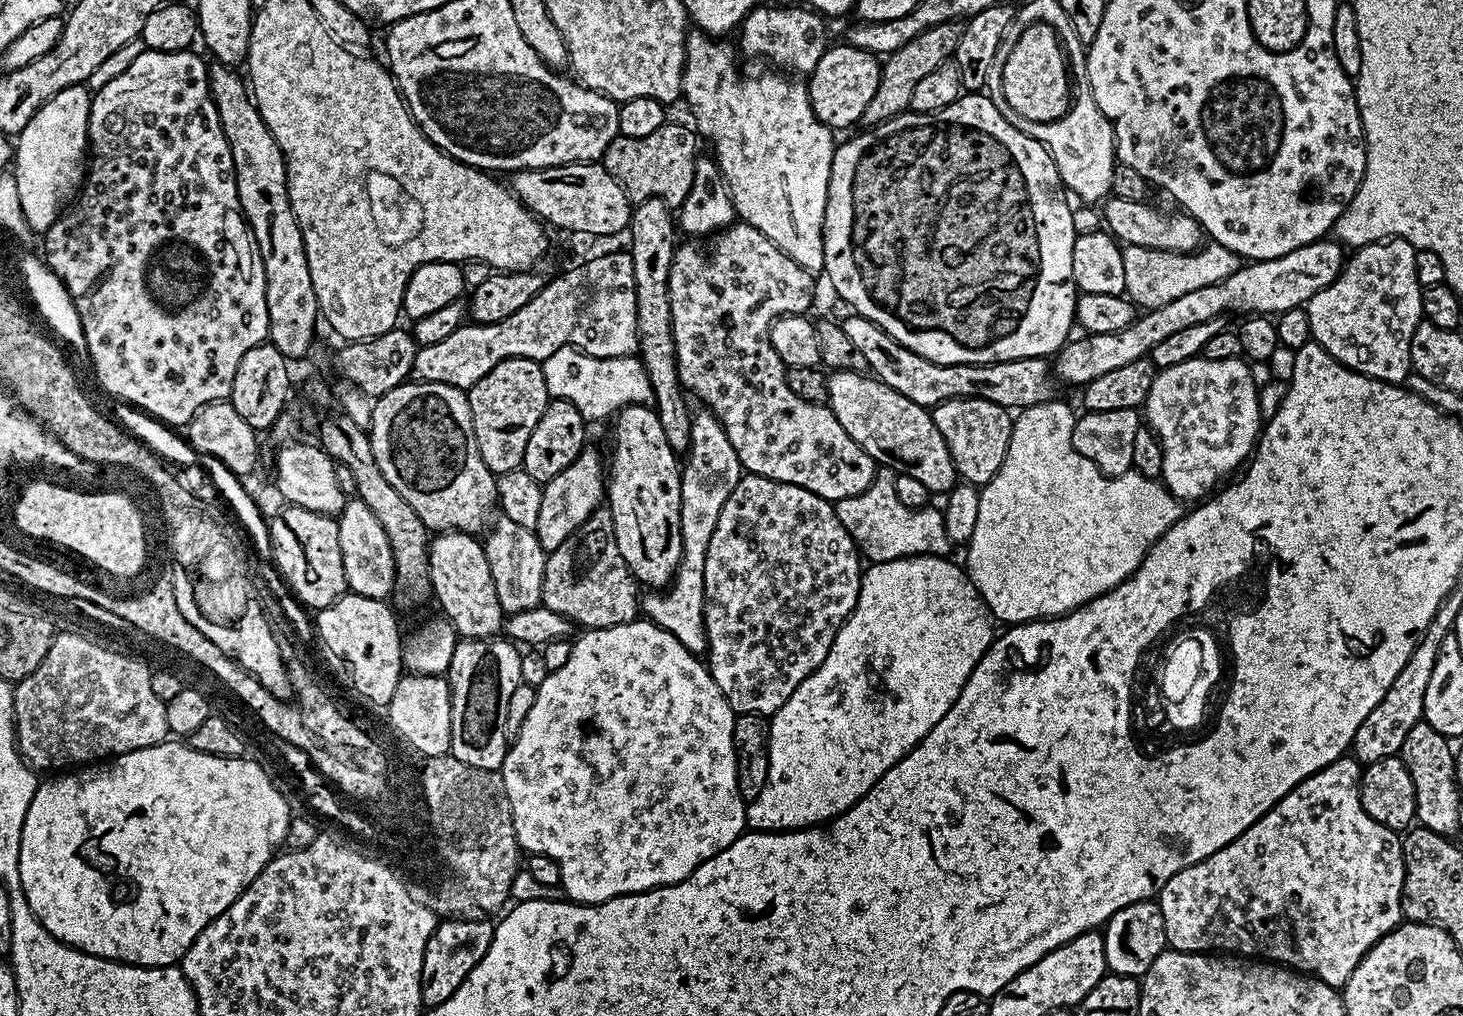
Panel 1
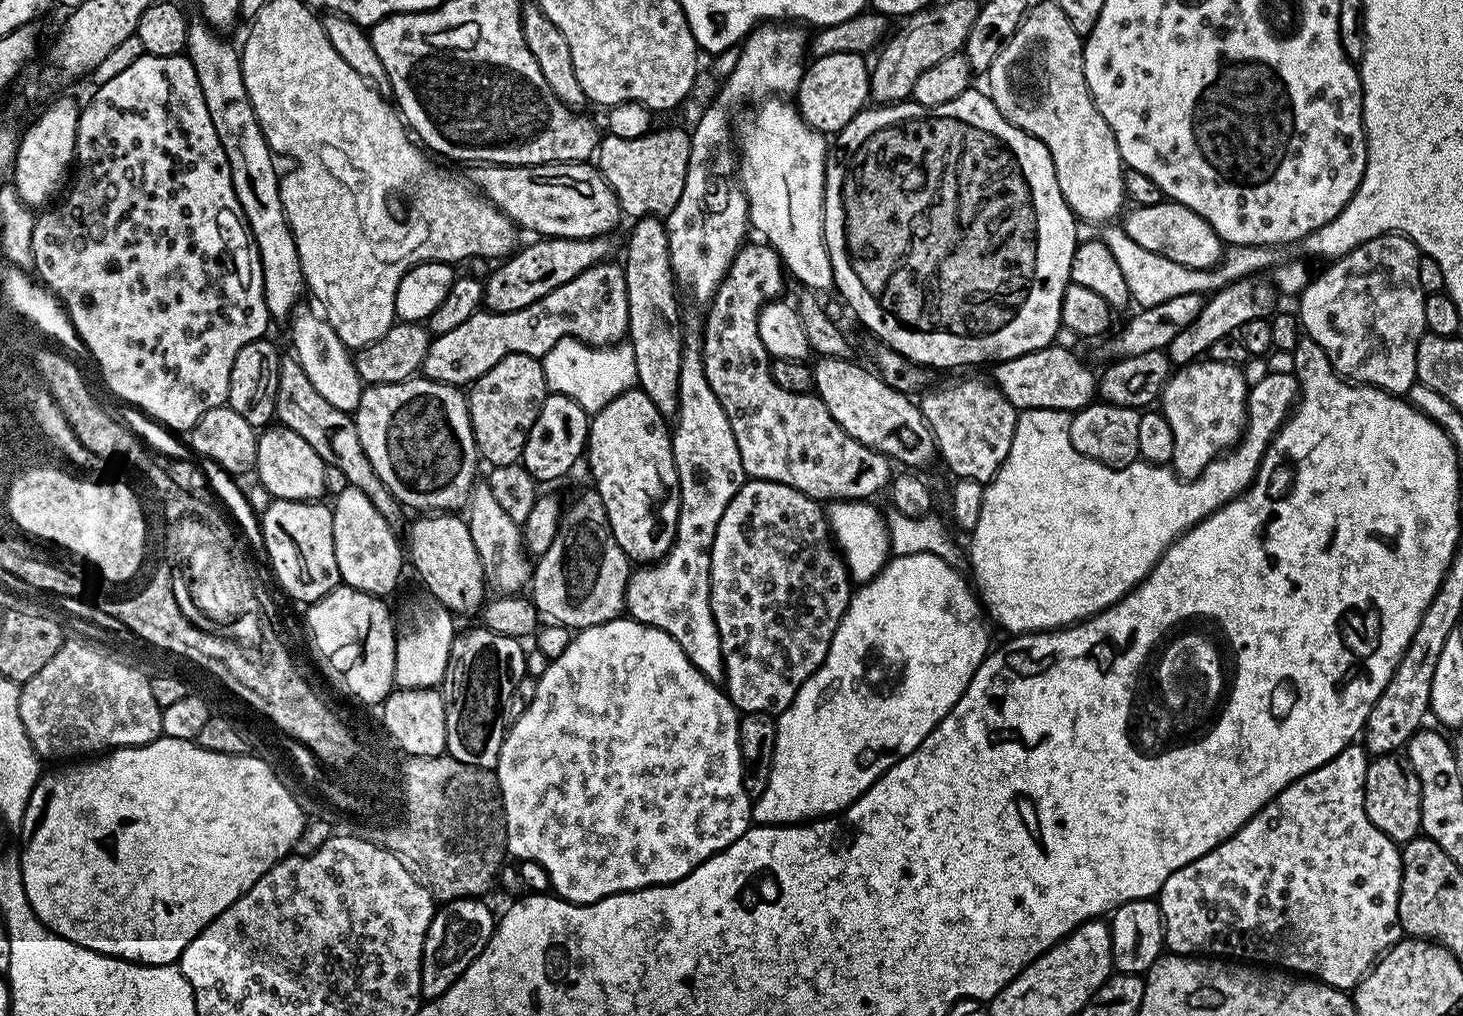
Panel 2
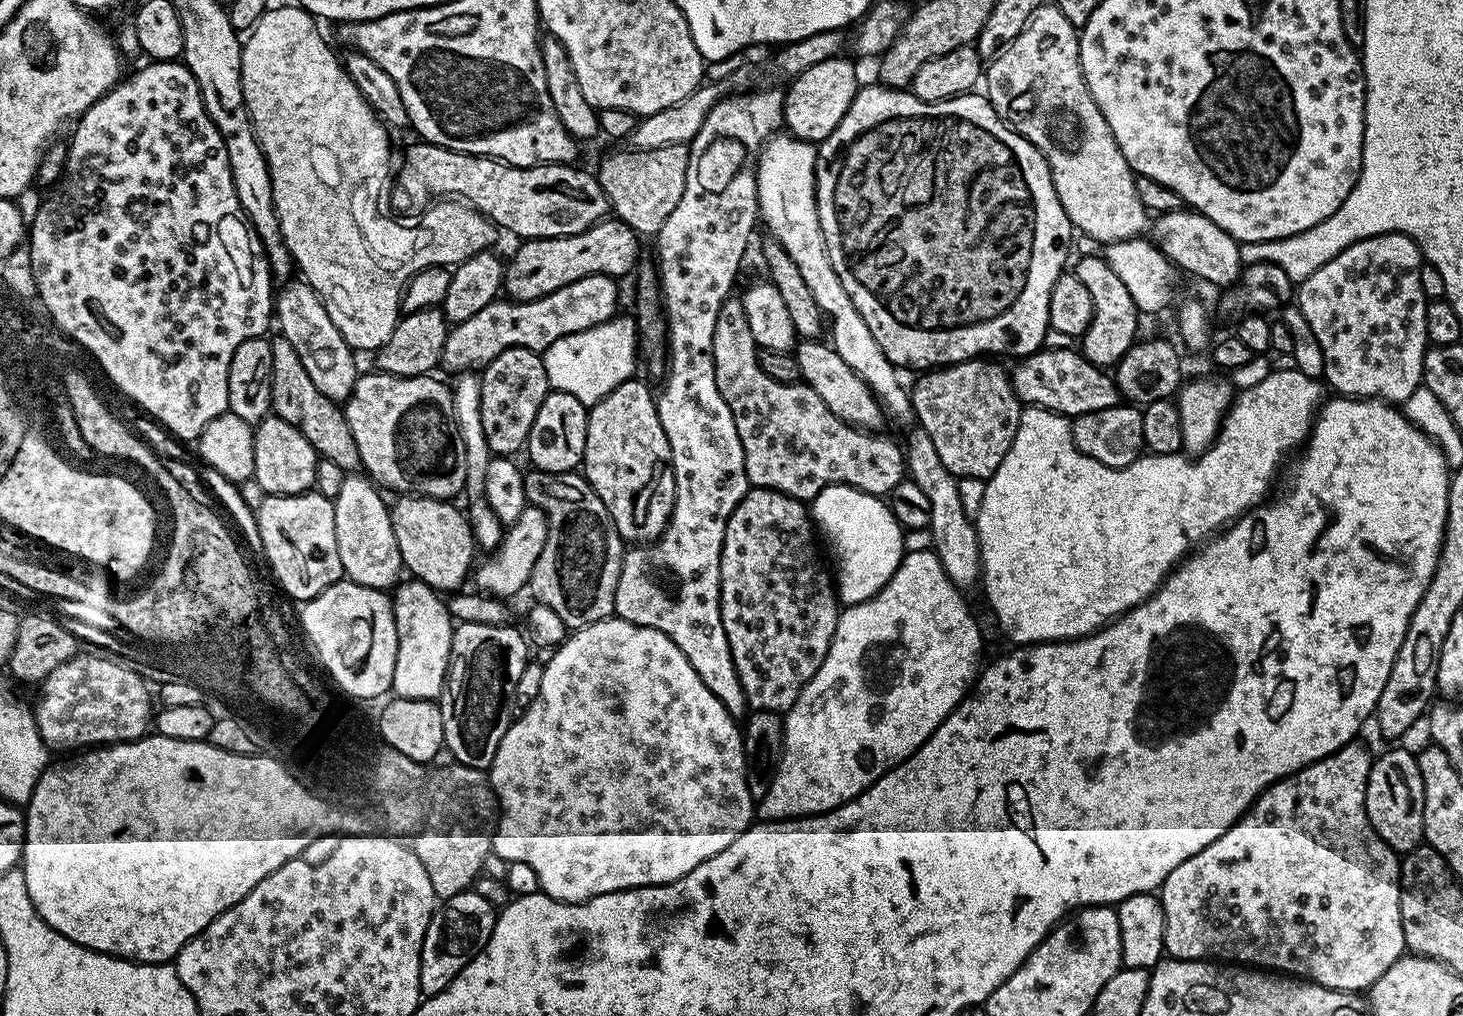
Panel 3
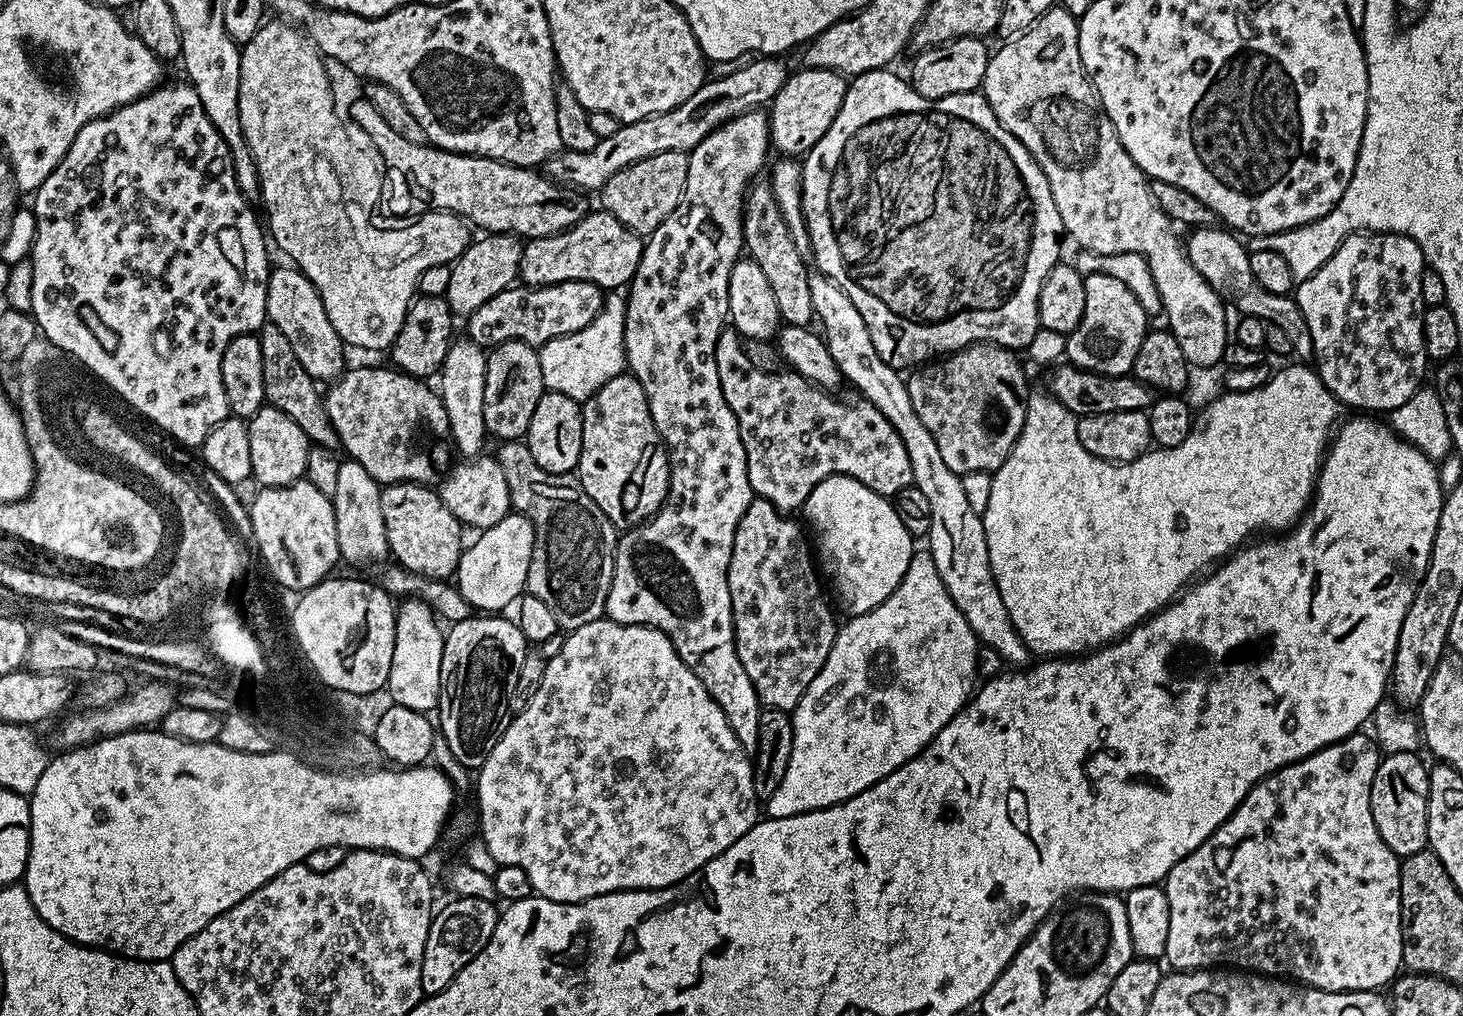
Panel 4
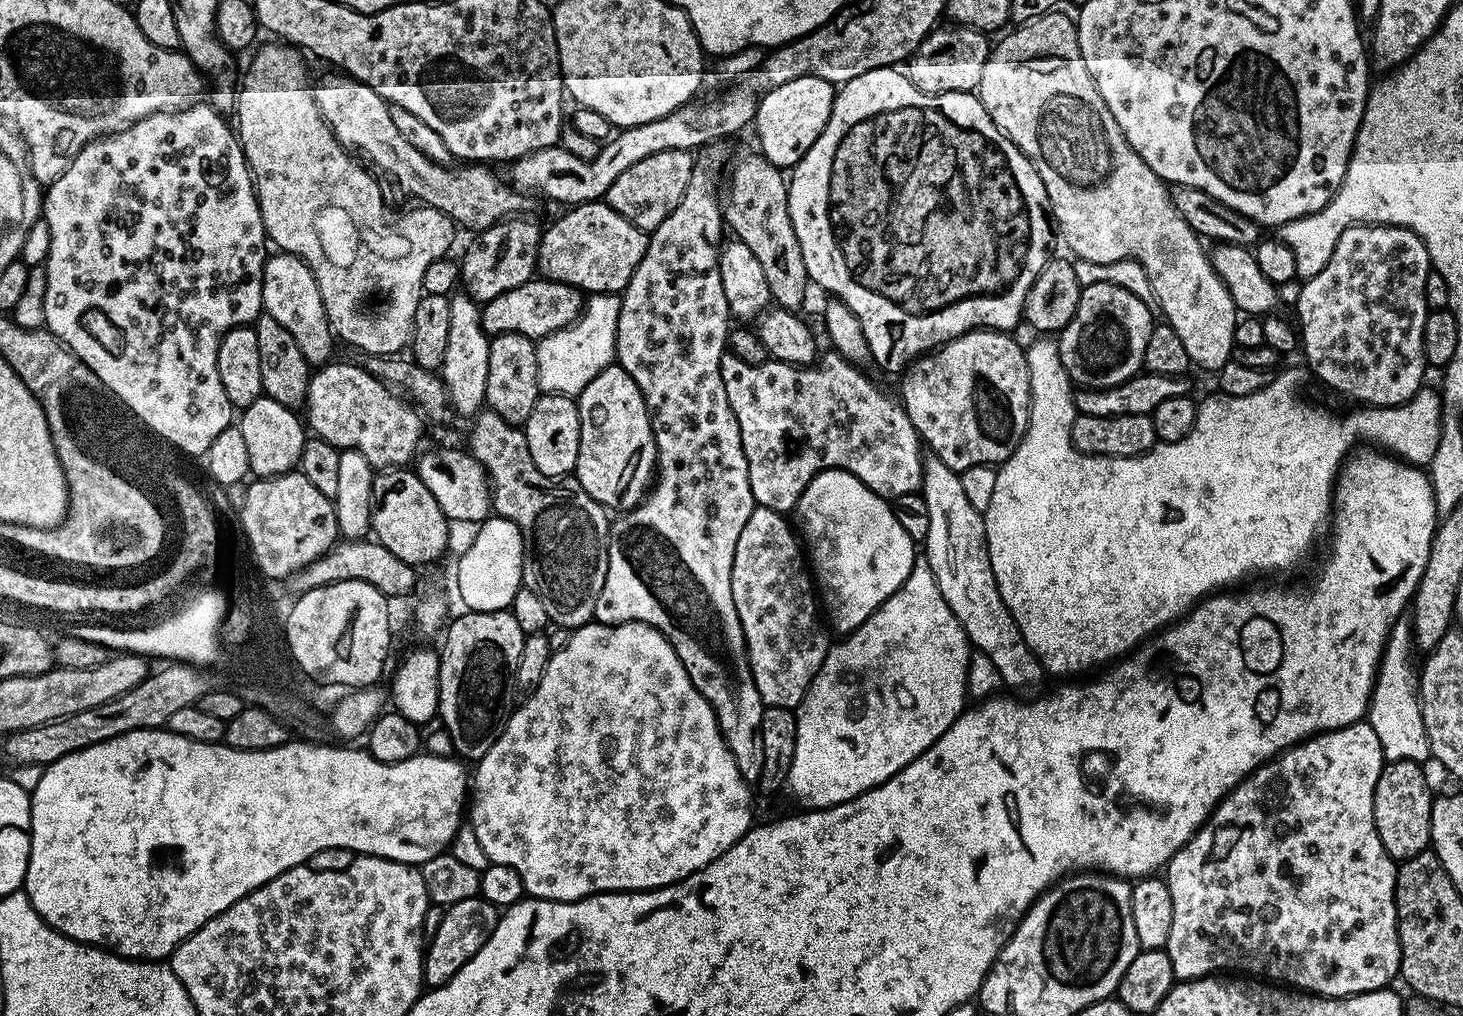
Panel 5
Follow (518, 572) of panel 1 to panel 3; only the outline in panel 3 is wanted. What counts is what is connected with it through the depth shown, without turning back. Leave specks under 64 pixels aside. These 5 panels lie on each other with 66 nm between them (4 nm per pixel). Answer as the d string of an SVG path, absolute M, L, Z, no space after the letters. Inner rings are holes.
M469 370L455 377L456 384L451 385L452 401L454 402L454 418L458 426L458 434L462 438L462 446L466 454L466 482L464 492L472 505L466 508L466 515L469 524L472 526L472 535L475 543L480 544L487 550L494 550L500 544L500 539L505 534L498 517L494 510L489 506L484 498L486 490L486 470L494 458L490 446L486 442L486 434L482 431L482 412L480 406L480 376L475 371Z

